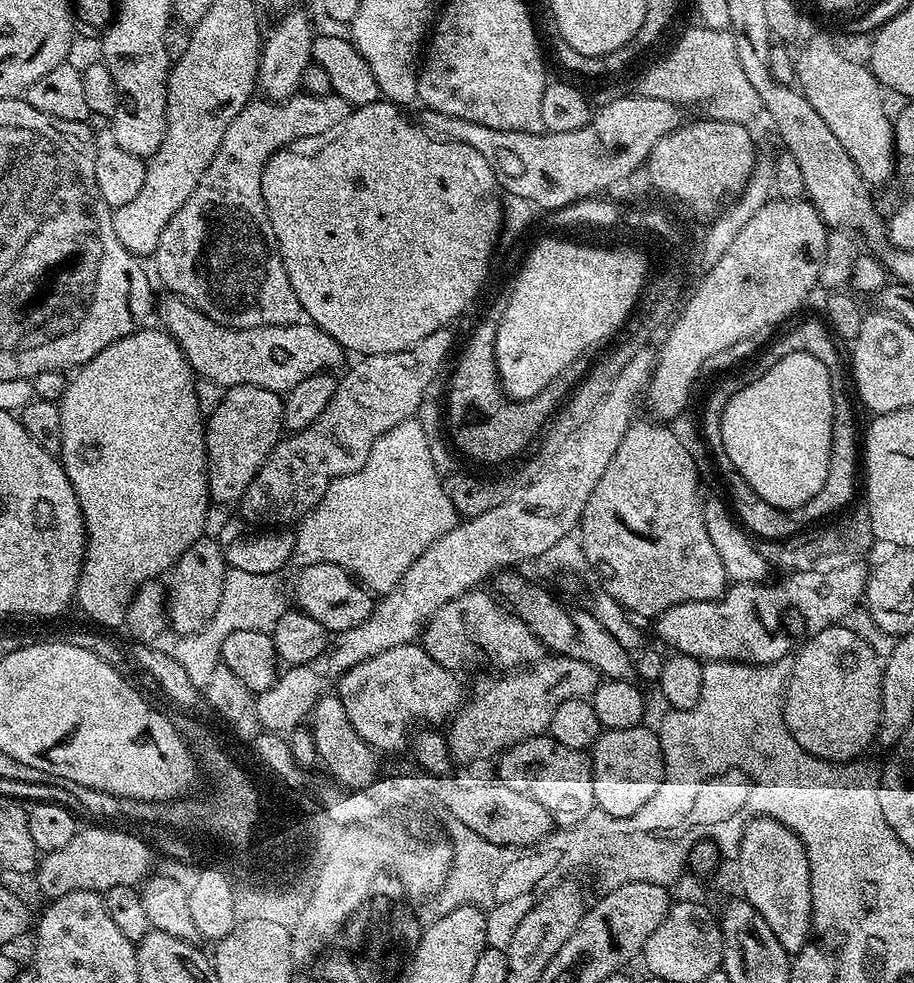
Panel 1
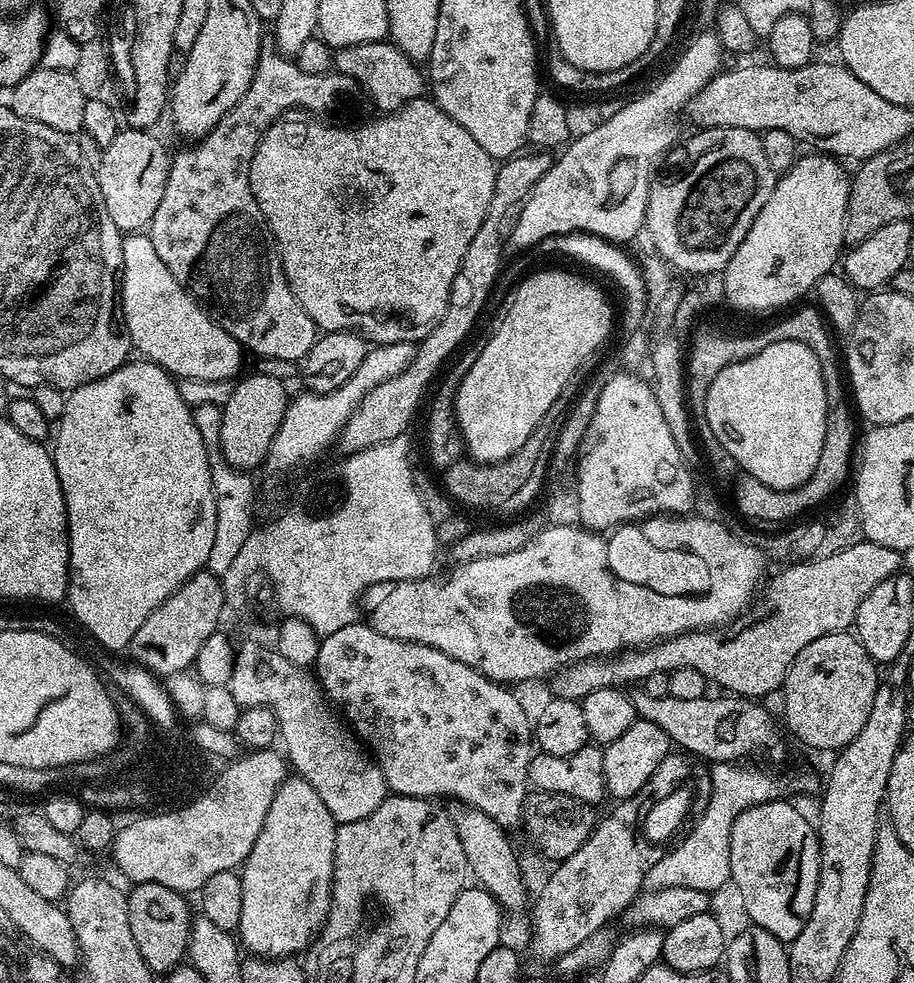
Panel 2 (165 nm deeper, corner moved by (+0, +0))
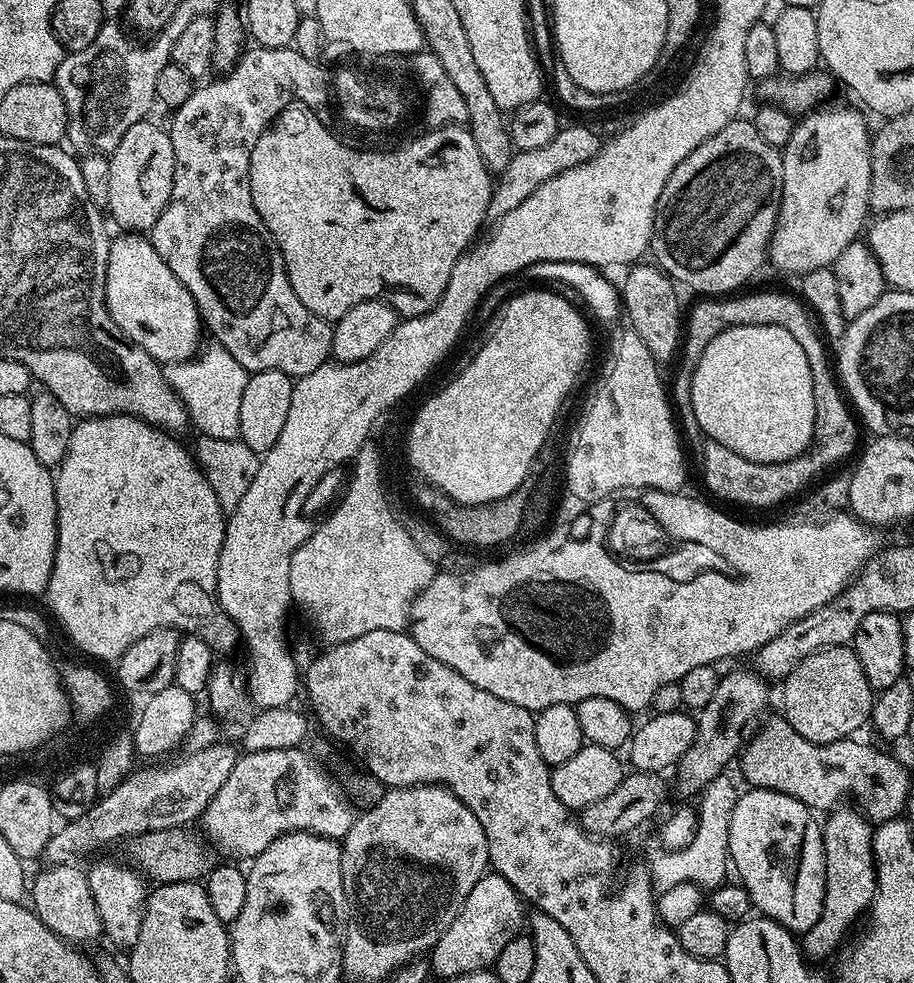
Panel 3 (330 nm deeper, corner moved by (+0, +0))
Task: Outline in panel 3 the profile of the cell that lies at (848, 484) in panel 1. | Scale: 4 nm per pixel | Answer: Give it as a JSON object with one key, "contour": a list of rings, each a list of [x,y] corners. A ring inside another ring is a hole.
{"contour":[[[747,292],[732,294],[727,298],[697,299],[700,301],[686,312],[686,327],[682,332],[682,355],[679,360],[681,359],[680,368],[684,374],[691,374],[698,366],[698,358],[702,358],[702,350],[706,350],[706,346],[710,346],[710,342],[714,342],[718,334],[722,334],[734,324],[753,324],[758,317],[763,323],[780,324],[790,330],[790,334],[794,334],[794,339],[798,341],[798,346],[802,346],[802,351],[806,353],[806,362],[810,362],[816,411],[814,434],[812,441],[808,443],[808,449],[801,456],[777,464],[750,462],[750,458],[742,458],[742,454],[734,454],[734,450],[726,450],[726,446],[721,444],[708,446],[704,452],[704,484],[714,495],[729,496],[734,503],[749,504],[752,508],[772,508],[791,496],[799,497],[805,490],[811,489],[825,473],[832,470],[827,468],[842,463],[852,451],[855,453],[856,439],[859,438],[861,429],[834,371],[833,357],[832,360],[828,357],[829,345],[818,331],[801,297],[796,294],[791,296],[788,292],[764,292],[756,300],[754,293]],[[744,294],[745,296],[740,296]],[[756,312],[760,316],[756,316]]]}

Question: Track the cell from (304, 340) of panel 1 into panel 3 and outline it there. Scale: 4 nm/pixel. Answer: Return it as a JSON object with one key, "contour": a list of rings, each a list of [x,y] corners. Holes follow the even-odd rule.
{"contour":[[[120,234],[113,239],[108,246],[108,269],[106,270],[106,302],[108,312],[114,318],[114,322],[120,327],[120,333],[125,340],[136,344],[150,358],[154,358],[157,364],[177,364],[183,360],[190,360],[202,347],[200,332],[202,333],[202,321],[200,311],[190,298],[190,290],[174,278],[170,266],[158,258],[158,250],[154,250],[151,239],[140,234]]]}

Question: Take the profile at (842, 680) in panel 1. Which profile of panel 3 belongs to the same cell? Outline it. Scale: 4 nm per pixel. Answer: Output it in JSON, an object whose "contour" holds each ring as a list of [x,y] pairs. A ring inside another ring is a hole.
{"contour":[[[823,648],[810,654],[782,682],[784,688],[784,719],[815,744],[829,744],[835,740],[847,740],[872,718],[874,689],[866,682],[862,662],[858,662],[856,649]]]}

